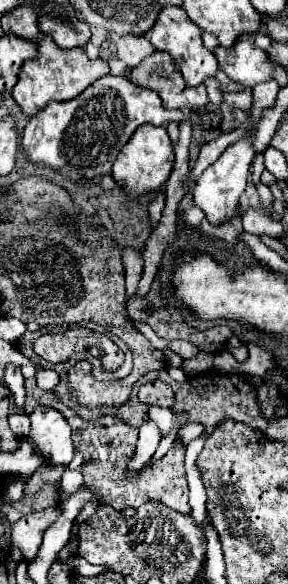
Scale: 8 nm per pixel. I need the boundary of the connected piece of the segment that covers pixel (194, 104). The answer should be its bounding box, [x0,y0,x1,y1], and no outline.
[130,51,210,111]

